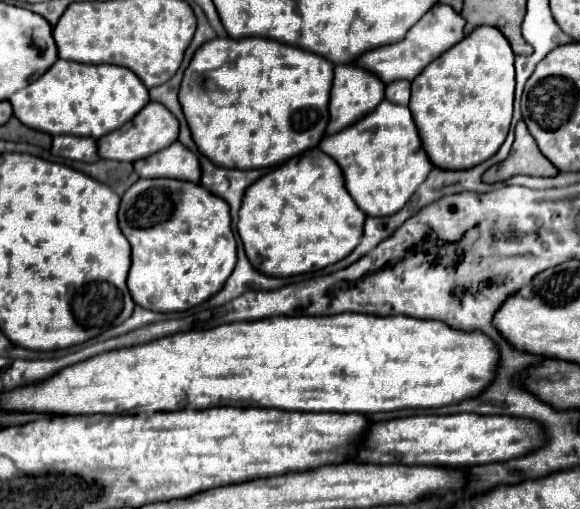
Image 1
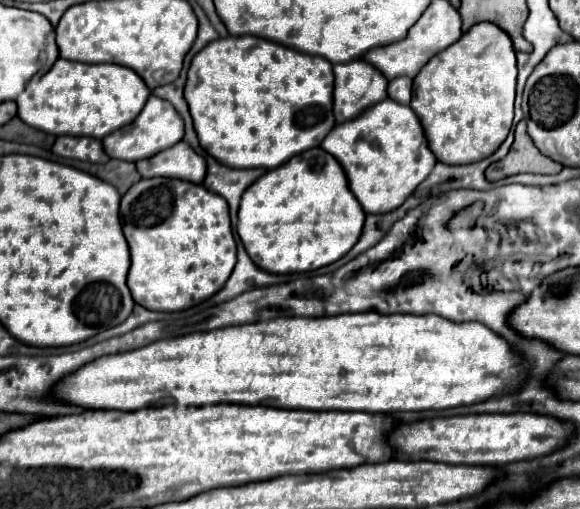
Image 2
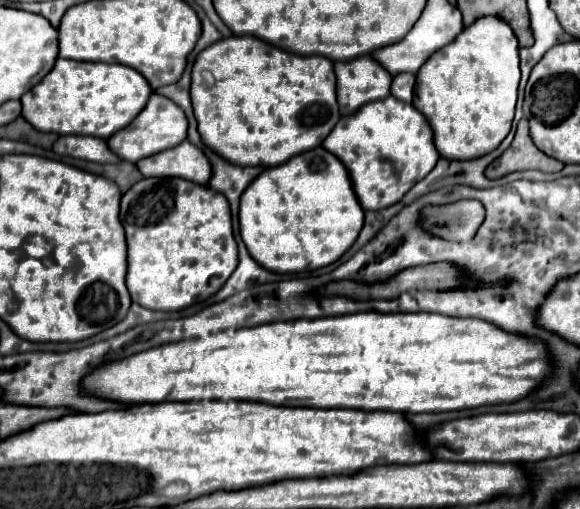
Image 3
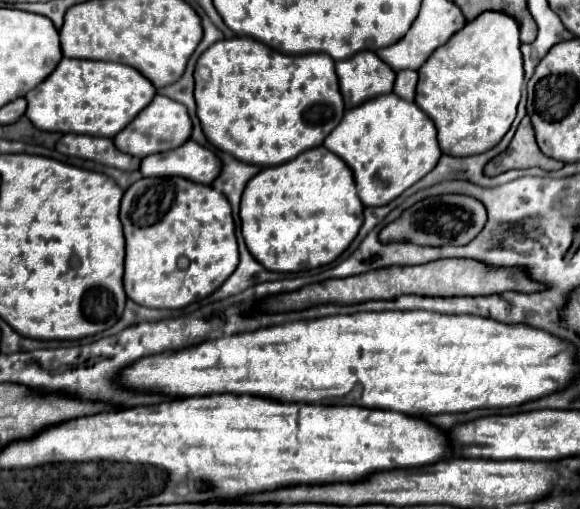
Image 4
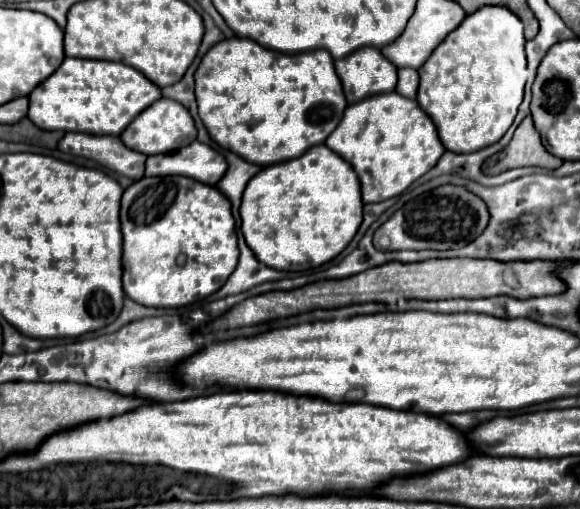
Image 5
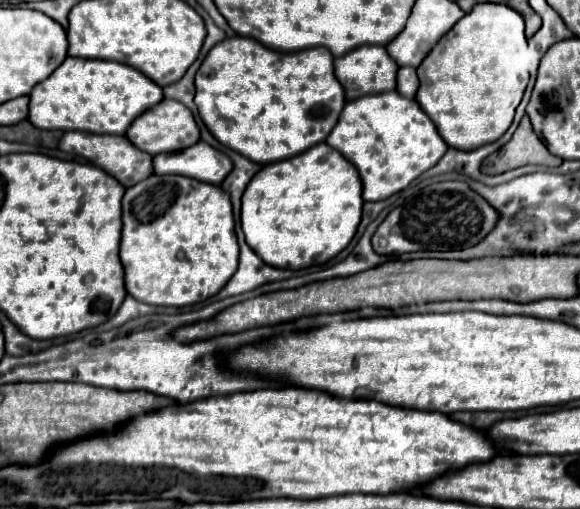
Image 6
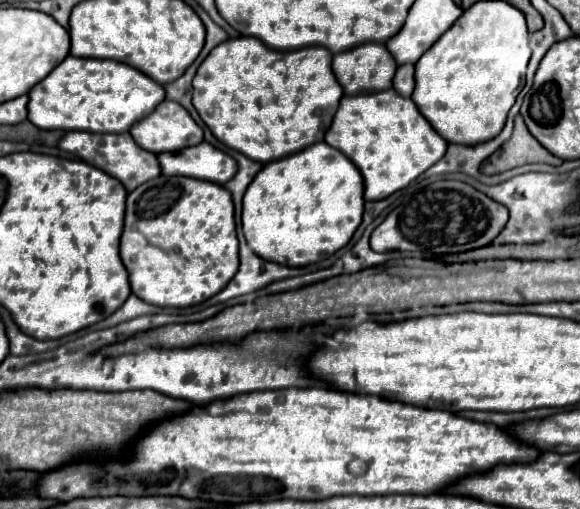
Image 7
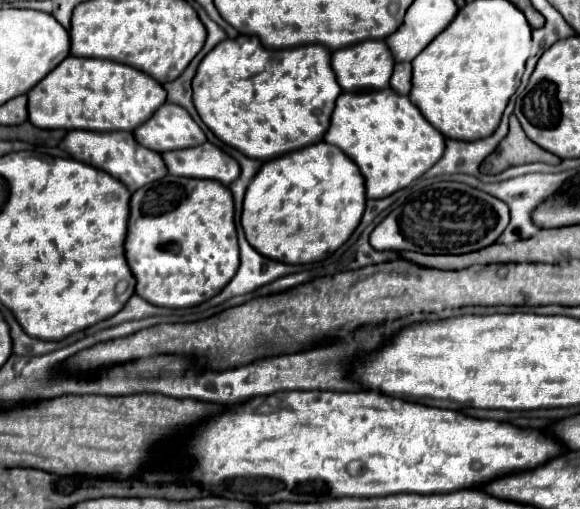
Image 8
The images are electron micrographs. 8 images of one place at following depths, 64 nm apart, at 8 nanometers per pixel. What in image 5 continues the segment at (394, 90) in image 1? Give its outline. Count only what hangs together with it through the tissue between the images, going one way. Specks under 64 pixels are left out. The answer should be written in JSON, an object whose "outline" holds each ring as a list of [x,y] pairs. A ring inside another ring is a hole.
{"outline":[[[400,68],[396,92],[400,92],[402,96],[408,96],[412,100],[412,98],[416,98],[416,90],[418,90],[418,72],[414,68]]]}

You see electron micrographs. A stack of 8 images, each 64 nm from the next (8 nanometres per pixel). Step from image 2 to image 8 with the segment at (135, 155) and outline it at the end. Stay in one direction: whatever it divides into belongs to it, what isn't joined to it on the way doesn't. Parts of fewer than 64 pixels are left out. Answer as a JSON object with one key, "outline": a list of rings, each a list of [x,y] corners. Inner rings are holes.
{"outline":[[[164,102],[150,120],[134,130],[136,142],[154,152],[168,152],[204,144],[206,136],[192,116],[178,104]]]}

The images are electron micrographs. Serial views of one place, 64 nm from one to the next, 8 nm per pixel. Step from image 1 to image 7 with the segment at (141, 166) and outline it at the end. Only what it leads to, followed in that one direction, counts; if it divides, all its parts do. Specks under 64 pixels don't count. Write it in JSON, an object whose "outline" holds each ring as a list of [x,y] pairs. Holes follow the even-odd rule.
{"outline":[[[200,142],[180,152],[158,154],[164,176],[192,176],[198,180],[212,180],[226,184],[238,170],[236,162],[208,142]]]}

